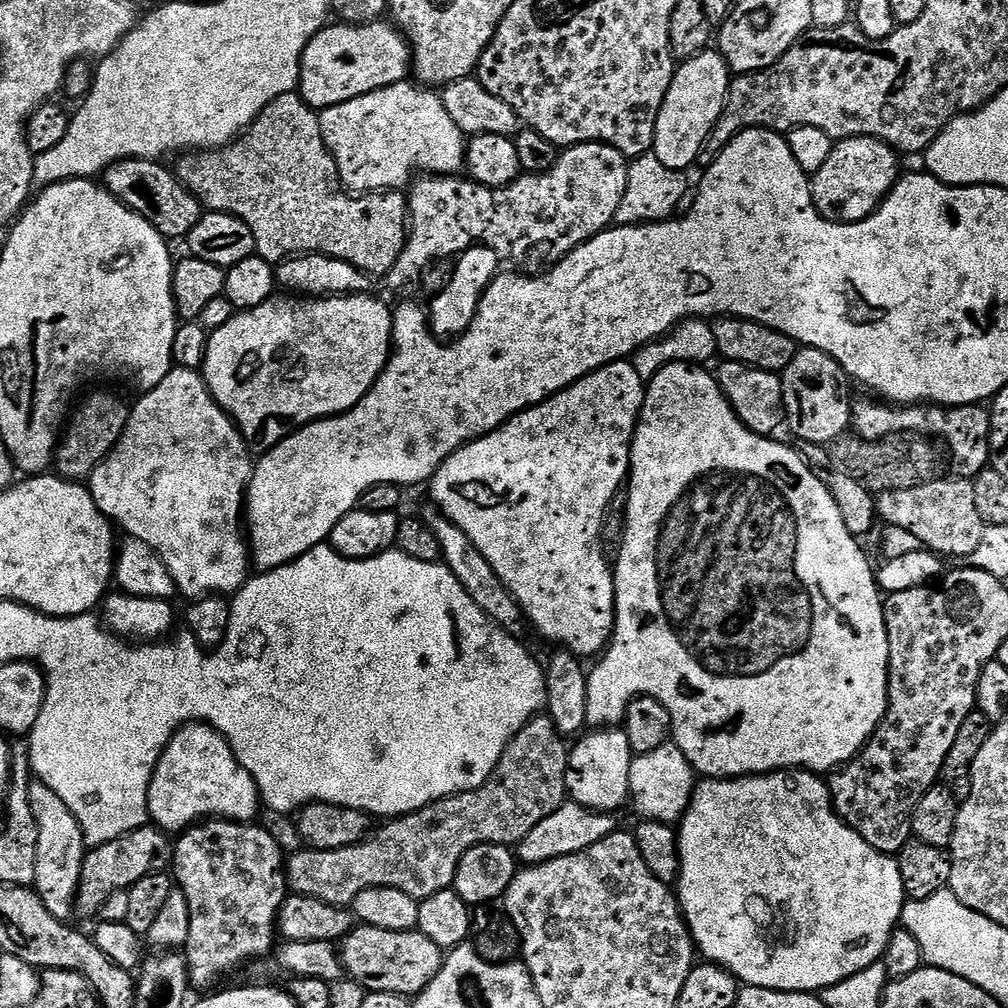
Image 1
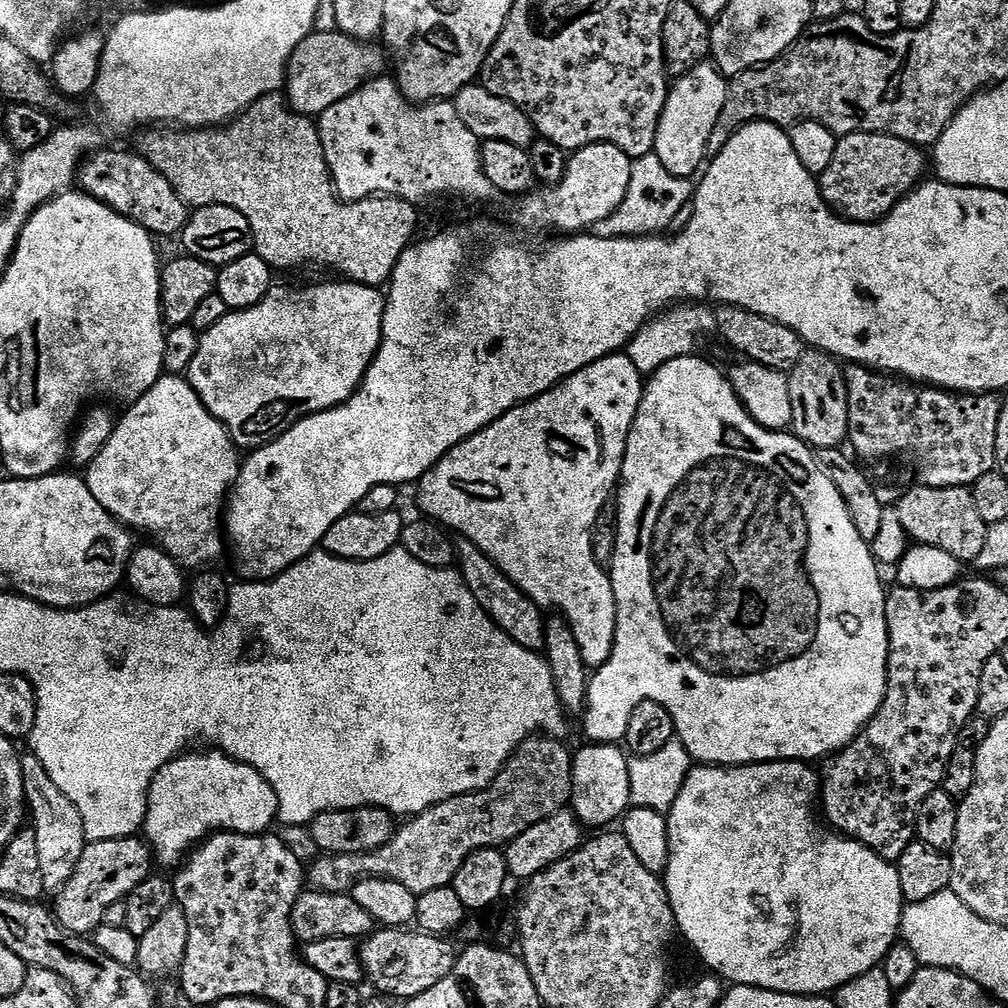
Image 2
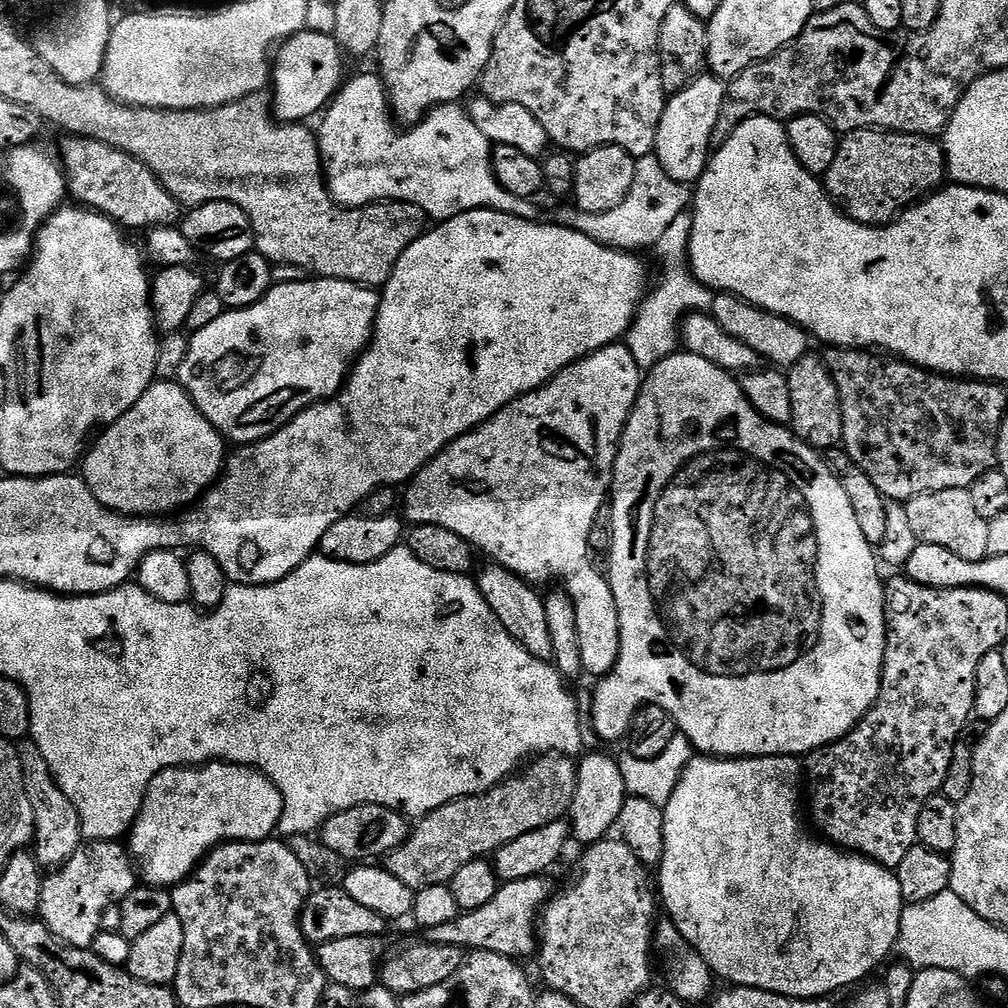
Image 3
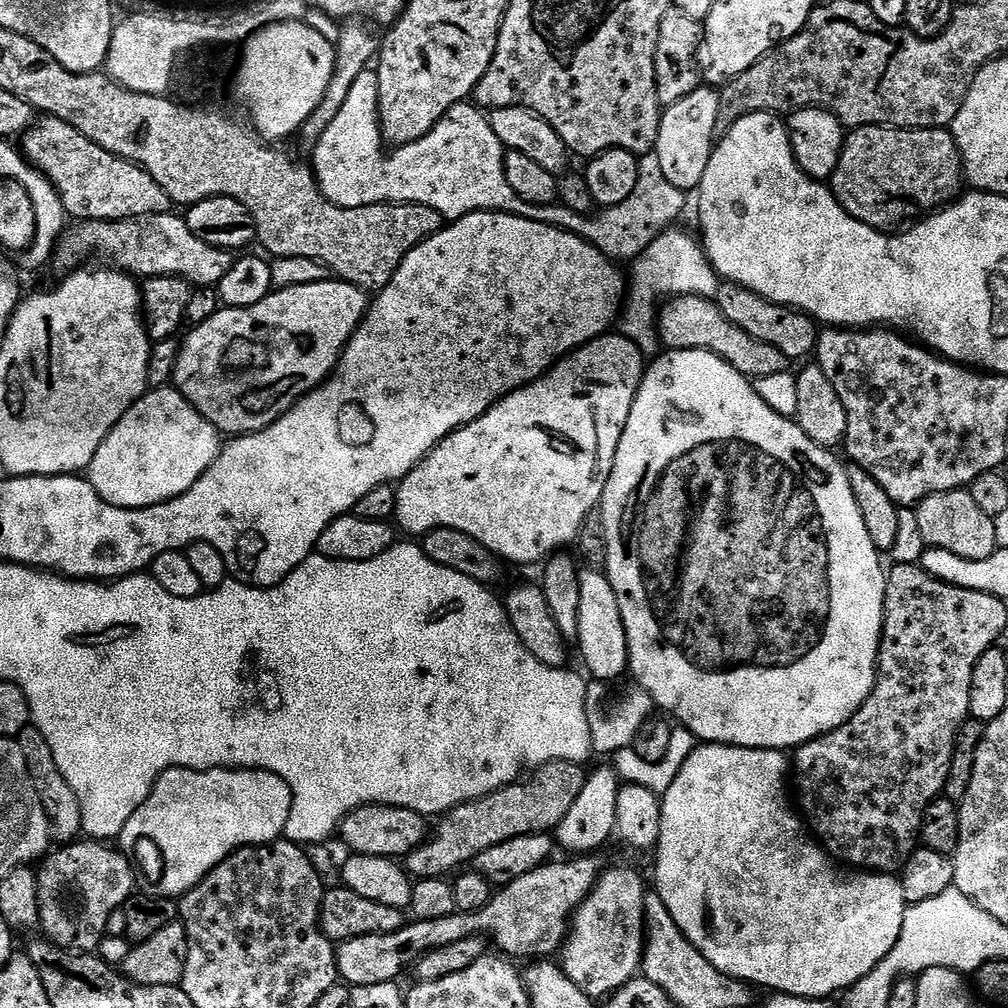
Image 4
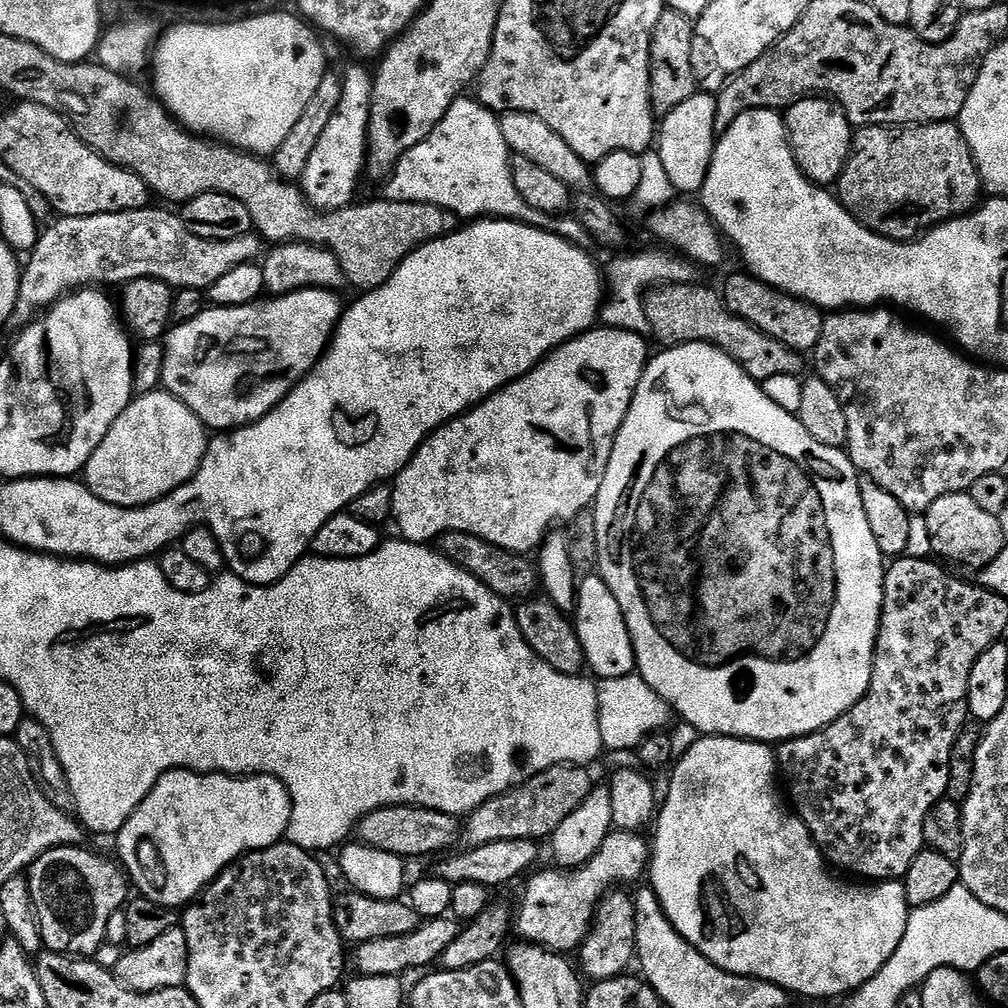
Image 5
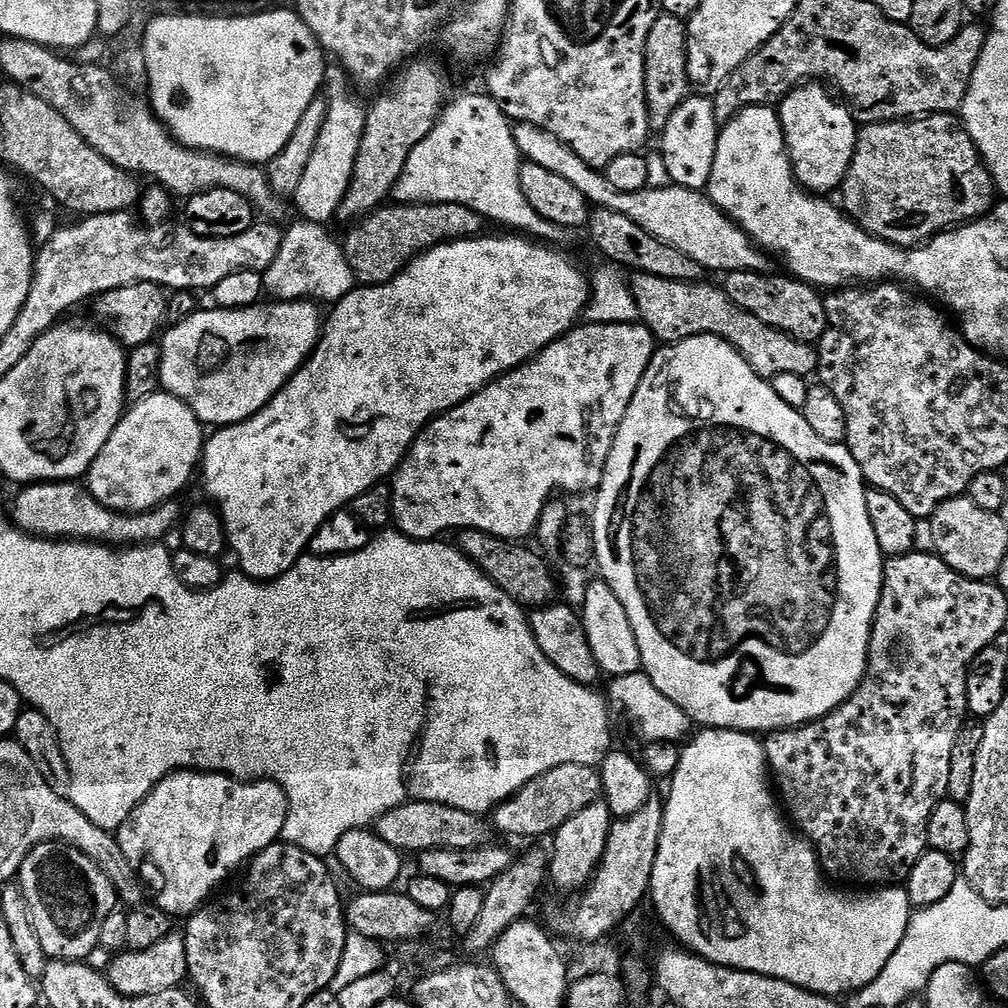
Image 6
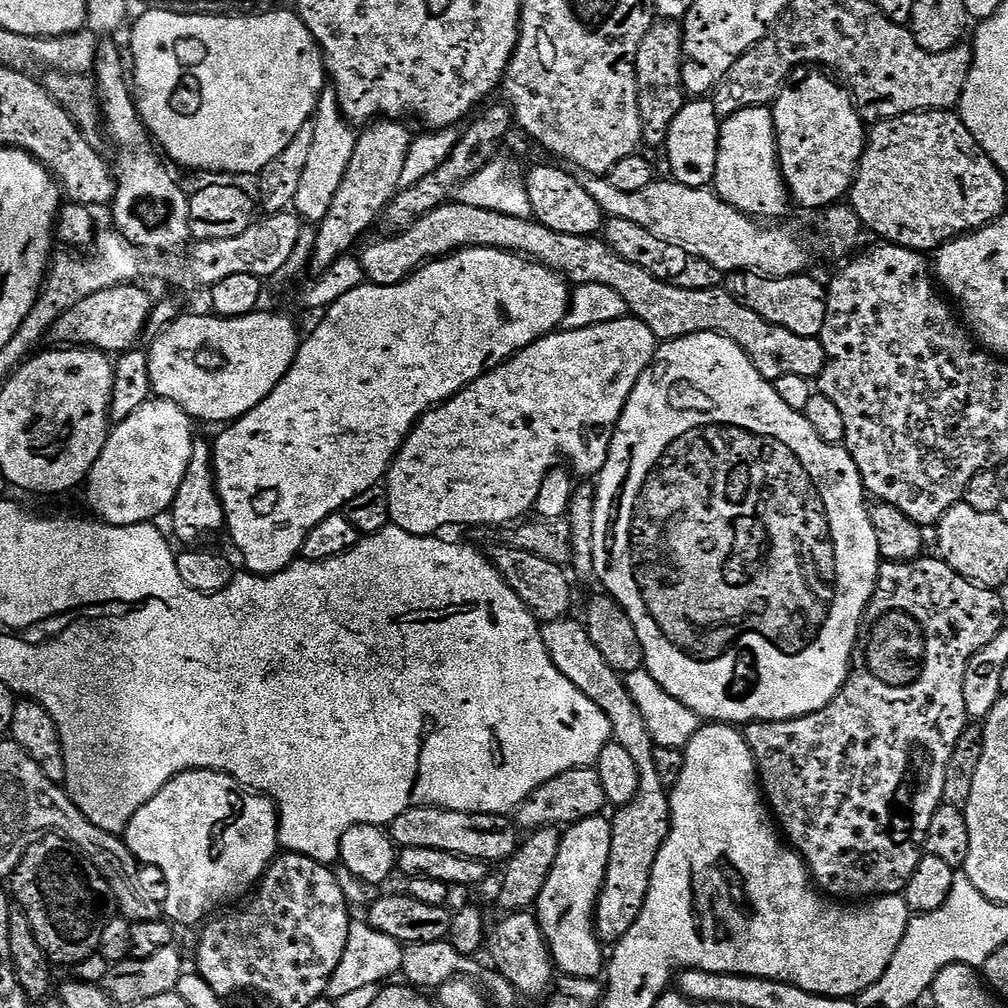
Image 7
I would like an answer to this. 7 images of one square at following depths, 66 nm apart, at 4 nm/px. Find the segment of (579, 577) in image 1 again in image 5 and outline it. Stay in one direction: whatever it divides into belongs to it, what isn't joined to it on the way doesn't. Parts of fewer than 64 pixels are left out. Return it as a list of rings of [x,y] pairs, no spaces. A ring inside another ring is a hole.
[[[603,326],[592,328],[589,332],[584,332],[570,342],[555,348],[538,367],[527,372],[522,378],[510,382],[505,388],[498,389],[494,395],[486,397],[475,408],[456,416],[448,424],[443,424],[437,432],[433,432],[424,441],[423,446],[412,455],[411,462],[394,477],[394,483],[391,485],[392,520],[400,531],[397,533],[411,544],[428,544],[443,536],[445,532],[465,532],[474,534],[502,550],[510,550],[517,554],[535,553],[554,526],[561,522],[570,522],[578,513],[593,507],[598,490],[602,486],[602,478],[606,478],[606,466],[610,462],[616,435],[630,410],[630,402],[644,373],[644,367],[650,359],[649,341],[644,339],[641,333],[630,330]],[[588,574],[579,581],[574,623],[582,642],[584,659],[590,672],[592,668],[593,677],[601,680],[616,679],[636,672],[636,655],[622,606],[618,606],[618,598],[610,594],[610,586],[606,586],[599,575]]]

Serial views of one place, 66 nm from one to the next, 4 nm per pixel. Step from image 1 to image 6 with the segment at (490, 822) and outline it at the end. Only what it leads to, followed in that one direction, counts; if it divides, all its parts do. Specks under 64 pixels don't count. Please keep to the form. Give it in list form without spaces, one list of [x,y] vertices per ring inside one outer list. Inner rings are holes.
[[[567,764],[542,774],[536,780],[526,782],[526,786],[522,786],[522,790],[518,790],[515,796],[495,808],[490,820],[499,835],[501,832],[504,836],[525,836],[528,840],[535,836],[548,838],[566,822],[570,822],[574,814],[597,803],[601,796],[600,774],[593,765]]]

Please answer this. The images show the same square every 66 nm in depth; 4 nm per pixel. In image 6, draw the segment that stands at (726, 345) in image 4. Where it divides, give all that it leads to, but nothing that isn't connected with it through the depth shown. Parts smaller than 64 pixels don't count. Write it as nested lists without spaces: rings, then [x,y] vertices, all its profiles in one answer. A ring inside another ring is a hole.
[[[645,272],[635,273],[631,277],[630,283],[634,294],[634,302],[638,306],[639,323],[651,330],[653,336],[661,345],[677,344],[686,338],[694,338],[695,336],[717,336],[725,340],[730,346],[737,348],[742,354],[742,358],[746,358],[748,365],[763,380],[769,382],[778,374],[798,374],[808,378],[811,377],[811,372],[813,375],[820,367],[820,354],[813,345],[798,342],[794,338],[790,338],[788,334],[782,334],[778,330],[766,326],[766,322],[754,318],[754,314],[742,310],[742,306],[730,302],[730,298],[724,292],[723,287],[716,285],[715,288],[714,285],[708,284],[709,282],[687,284],[677,280],[658,278],[654,274],[646,274]]]

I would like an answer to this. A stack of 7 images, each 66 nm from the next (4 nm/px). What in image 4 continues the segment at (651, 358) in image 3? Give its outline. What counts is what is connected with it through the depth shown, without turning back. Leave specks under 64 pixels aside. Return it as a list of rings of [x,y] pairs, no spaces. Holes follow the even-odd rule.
[[[672,226],[660,233],[630,264],[632,276],[630,272],[626,280],[626,299],[618,317],[618,328],[627,340],[638,346],[645,358],[655,357],[662,348],[658,327],[658,309],[662,302],[673,296],[715,300],[722,283],[704,253],[703,243],[678,227]]]

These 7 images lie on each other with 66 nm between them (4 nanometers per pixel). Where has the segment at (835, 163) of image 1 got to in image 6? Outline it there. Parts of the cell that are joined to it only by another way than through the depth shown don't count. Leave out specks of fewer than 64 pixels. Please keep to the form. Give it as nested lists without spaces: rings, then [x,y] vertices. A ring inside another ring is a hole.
[[[952,114],[921,116],[911,120],[889,120],[886,124],[863,125],[859,129],[856,138],[856,153],[852,159],[850,170],[844,179],[842,185],[843,192],[843,211],[851,216],[865,232],[869,232],[871,236],[876,236],[879,240],[884,240],[888,244],[897,244],[899,248],[914,248],[928,243],[933,236],[939,236],[941,232],[949,231],[961,224],[971,224],[973,220],[987,216],[998,200],[996,183],[992,180],[990,170],[984,165],[984,159],[980,157],[980,152],[976,149],[976,144],[968,137],[967,132],[965,132],[963,123]]]

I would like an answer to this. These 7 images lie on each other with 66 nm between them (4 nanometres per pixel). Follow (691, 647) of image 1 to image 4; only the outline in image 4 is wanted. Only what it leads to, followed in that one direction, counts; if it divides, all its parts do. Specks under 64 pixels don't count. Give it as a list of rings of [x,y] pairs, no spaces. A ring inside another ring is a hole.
[[[695,348],[695,349],[694,349],[694,350],[678,350],[678,351],[677,351],[677,352],[674,352],[674,351],[671,351],[671,350],[668,350],[668,351],[665,351],[665,352],[664,352],[664,353],[663,353],[663,354],[660,354],[660,355],[657,355],[657,356],[656,356],[656,357],[655,357],[655,359],[653,359],[653,360],[652,360],[652,361],[651,361],[651,363],[649,363],[649,364],[648,364],[648,365],[647,365],[647,367],[645,367],[645,369],[644,369],[644,376],[643,376],[643,377],[642,377],[642,378],[641,378],[641,379],[640,379],[640,388],[639,388],[639,389],[638,389],[638,390],[637,390],[637,392],[636,392],[636,397],[635,397],[635,398],[634,398],[634,406],[630,406],[630,418],[626,418],[626,426],[625,426],[625,427],[624,427],[624,429],[623,429],[623,430],[622,430],[622,438],[621,438],[621,439],[620,439],[620,441],[619,441],[619,442],[618,442],[618,450],[617,450],[617,451],[616,451],[616,457],[615,457],[615,458],[614,458],[614,466],[613,466],[613,467],[612,467],[612,473],[611,473],[611,474],[610,474],[610,478],[609,478],[609,479],[608,479],[608,481],[607,481],[607,482],[606,482],[606,490],[605,490],[605,491],[604,491],[604,497],[602,497],[602,498],[601,498],[601,499],[600,499],[600,506],[599,506],[599,509],[598,509],[598,511],[599,511],[599,513],[600,513],[600,521],[601,521],[601,522],[603,522],[603,523],[604,523],[604,541],[605,541],[605,542],[606,542],[606,562],[605,562],[605,563],[604,563],[604,566],[605,566],[605,569],[606,569],[606,575],[607,575],[607,577],[608,577],[608,581],[609,581],[609,582],[610,582],[610,586],[611,586],[611,587],[612,587],[612,589],[613,589],[613,590],[614,590],[614,594],[615,594],[615,595],[616,595],[616,597],[617,597],[617,598],[618,598],[618,610],[622,610],[622,622],[623,622],[623,623],[624,623],[624,629],[625,629],[625,630],[626,630],[626,638],[627,638],[627,639],[628,639],[628,672],[629,672],[629,673],[630,673],[630,676],[633,676],[633,678],[634,678],[634,679],[636,679],[636,680],[637,680],[637,682],[635,682],[635,683],[636,683],[636,684],[637,684],[637,685],[638,685],[638,688],[639,688],[639,689],[640,689],[640,690],[642,690],[642,691],[644,691],[644,692],[645,692],[645,693],[646,693],[646,694],[648,694],[648,695],[649,695],[649,696],[650,696],[650,698],[651,698],[651,699],[652,699],[652,700],[653,700],[653,702],[654,702],[654,704],[655,704],[655,707],[656,707],[656,708],[657,708],[657,709],[659,709],[659,711],[660,711],[660,712],[661,712],[661,710],[662,710],[662,711],[664,711],[664,712],[669,712],[669,714],[668,714],[668,713],[664,713],[664,714],[667,714],[667,715],[668,715],[668,716],[669,716],[669,717],[671,717],[671,719],[672,719],[672,720],[673,720],[673,721],[676,721],[676,722],[679,722],[679,723],[680,723],[680,724],[681,724],[681,725],[683,725],[683,727],[686,727],[686,728],[688,728],[688,729],[689,729],[689,730],[691,730],[691,731],[692,731],[692,733],[693,733],[693,734],[694,734],[694,735],[695,735],[695,736],[696,736],[696,738],[697,738],[697,741],[700,741],[700,742],[703,742],[703,743],[706,743],[706,744],[729,744],[729,745],[730,745],[730,746],[734,746],[734,747],[735,747],[735,748],[775,748],[775,749],[777,749],[777,750],[795,750],[795,749],[797,749],[797,748],[800,748],[800,747],[801,747],[801,746],[802,746],[802,745],[803,745],[803,744],[809,744],[809,743],[810,743],[810,742],[811,742],[811,740],[816,740],[816,739],[817,739],[817,738],[819,738],[819,736],[825,736],[825,735],[826,735],[826,733],[828,733],[828,732],[833,732],[833,730],[835,730],[835,729],[836,729],[836,728],[837,728],[837,727],[838,727],[838,726],[842,726],[842,725],[843,725],[843,724],[844,724],[844,723],[846,723],[846,722],[847,722],[847,721],[848,721],[848,719],[850,719],[850,717],[851,717],[851,716],[852,716],[852,715],[853,715],[853,714],[855,714],[855,713],[856,713],[856,712],[857,712],[857,710],[859,710],[859,708],[860,708],[860,707],[861,707],[861,706],[862,706],[862,702],[866,702],[866,698],[867,698],[867,697],[868,697],[868,695],[870,695],[870,693],[871,693],[871,692],[872,692],[872,687],[873,687],[873,686],[874,686],[874,682],[875,682],[875,681],[876,681],[876,666],[877,666],[877,663],[878,663],[878,661],[879,661],[879,658],[880,658],[880,635],[881,635],[881,634],[882,634],[882,630],[883,630],[883,629],[884,629],[884,585],[885,585],[885,583],[886,583],[886,568],[883,568],[883,566],[882,566],[882,565],[880,565],[880,560],[882,560],[882,553],[881,553],[881,552],[879,552],[879,551],[878,551],[878,549],[876,549],[876,547],[875,547],[875,546],[874,546],[874,542],[870,542],[870,534],[869,534],[869,532],[867,532],[867,530],[866,530],[866,522],[862,522],[862,510],[858,510],[858,502],[857,502],[857,501],[856,501],[856,499],[855,499],[855,498],[854,498],[854,490],[850,490],[850,478],[849,478],[849,477],[848,477],[848,469],[847,469],[847,467],[846,467],[846,464],[845,464],[845,461],[844,461],[844,460],[843,460],[843,459],[841,459],[841,460],[842,460],[842,461],[840,461],[840,460],[839,460],[839,458],[838,458],[838,457],[836,457],[836,455],[837,455],[837,453],[836,453],[836,452],[835,452],[835,451],[832,451],[832,450],[829,450],[829,449],[826,449],[826,448],[823,448],[823,447],[822,447],[822,446],[818,446],[818,445],[817,445],[817,444],[815,444],[815,443],[814,443],[814,442],[810,442],[810,438],[806,438],[806,434],[805,434],[805,433],[804,433],[804,431],[802,431],[802,430],[801,430],[801,428],[800,428],[800,425],[799,425],[799,424],[797,424],[797,423],[796,423],[796,421],[795,421],[795,419],[792,419],[792,418],[789,418],[789,417],[786,417],[786,416],[783,416],[783,415],[782,415],[782,414],[778,414],[778,413],[777,413],[777,412],[775,412],[775,411],[774,411],[774,410],[770,410],[770,406],[766,406],[766,402],[762,402],[762,398],[758,398],[758,394],[757,394],[757,393],[756,393],[756,386],[755,386],[755,383],[753,383],[753,381],[751,381],[751,380],[749,380],[749,379],[748,379],[748,377],[747,377],[747,376],[743,376],[743,375],[742,375],[742,374],[738,374],[738,370],[734,370],[734,366],[730,366],[730,365],[729,365],[729,364],[728,364],[728,363],[727,363],[727,362],[725,362],[725,361],[724,361],[724,360],[723,360],[723,359],[722,359],[722,358],[718,358],[718,354],[714,354],[714,353],[713,353],[713,352],[707,352],[707,351],[706,351],[706,350],[698,350],[698,349],[697,349],[697,348]]]

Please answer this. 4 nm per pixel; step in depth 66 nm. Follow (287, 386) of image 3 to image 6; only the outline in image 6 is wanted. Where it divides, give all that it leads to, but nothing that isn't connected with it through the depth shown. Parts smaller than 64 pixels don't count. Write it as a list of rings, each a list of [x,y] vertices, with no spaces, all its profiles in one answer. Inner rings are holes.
[[[298,300],[292,303],[261,302],[252,305],[251,308],[213,307],[211,309],[212,312],[203,312],[203,310],[193,312],[192,315],[184,320],[173,323],[163,333],[162,339],[159,341],[160,353],[162,354],[160,383],[163,391],[168,392],[171,396],[177,396],[182,403],[190,406],[190,410],[194,410],[194,414],[199,418],[201,425],[204,426],[209,426],[208,424],[212,424],[211,426],[237,424],[246,418],[250,418],[254,414],[258,414],[258,410],[266,407],[292,381],[292,375],[306,363],[308,357],[315,350],[322,331],[322,312],[320,316],[319,310],[321,309],[312,300]]]

